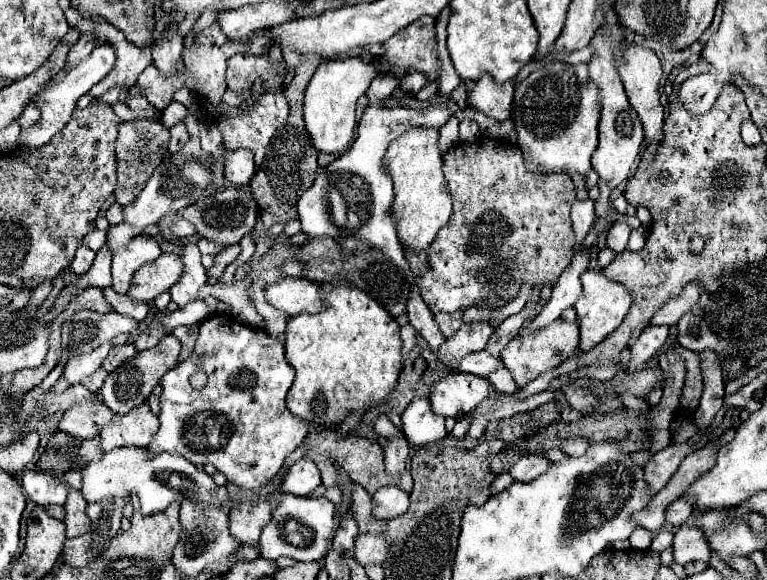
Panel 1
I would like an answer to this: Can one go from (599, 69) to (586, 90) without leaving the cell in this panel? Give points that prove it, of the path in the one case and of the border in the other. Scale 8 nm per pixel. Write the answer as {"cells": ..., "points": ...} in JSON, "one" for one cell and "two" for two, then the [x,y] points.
{"cells":"two","points":[[588,64],[590,79],[600,90],[599,98],[601,103],[600,122],[598,123],[599,143],[591,158],[591,166],[593,168]]}

